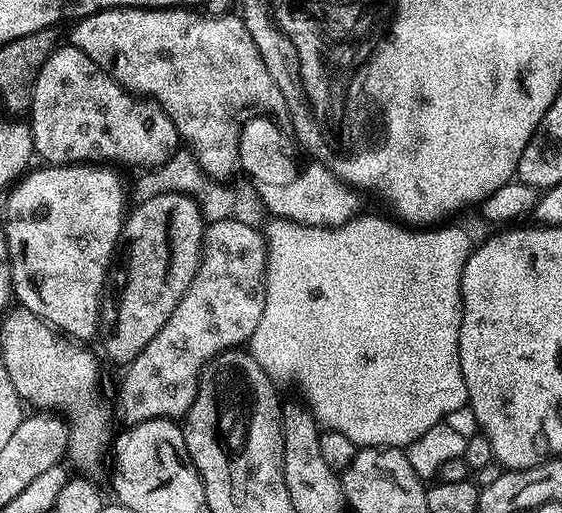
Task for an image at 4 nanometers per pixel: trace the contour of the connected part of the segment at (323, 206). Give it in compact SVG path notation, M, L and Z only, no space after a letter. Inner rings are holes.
M310 163L309 166L297 172L291 181L284 185L276 185L274 181L255 181L255 192L258 192L263 203L273 216L285 217L289 221L301 222L304 225L336 228L344 225L350 218L361 212L357 190L340 182L324 165Z

